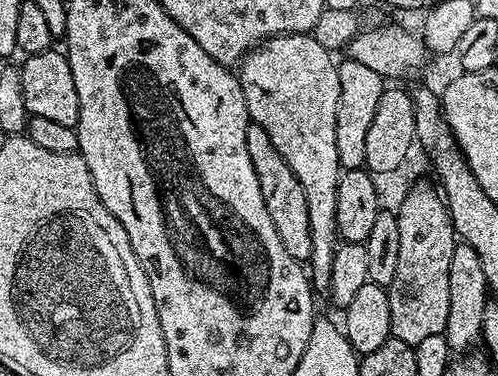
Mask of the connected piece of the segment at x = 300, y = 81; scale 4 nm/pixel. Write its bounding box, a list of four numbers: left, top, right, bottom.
[240,33,340,291]

